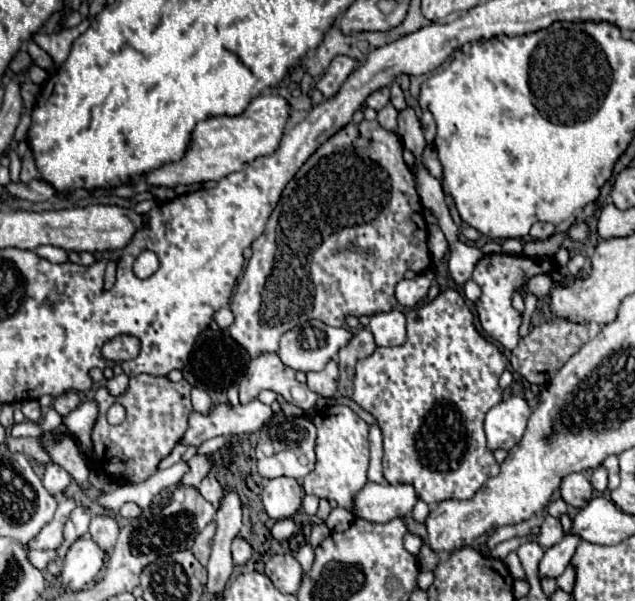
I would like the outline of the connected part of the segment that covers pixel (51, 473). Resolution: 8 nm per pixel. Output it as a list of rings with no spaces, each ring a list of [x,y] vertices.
[[[49,463],[49,465],[45,467],[45,473],[43,473],[43,485],[47,487],[49,493],[53,493],[53,495],[63,493],[63,491],[67,489],[69,481],[71,481],[71,475],[69,475],[63,467],[57,467],[55,463]]]

